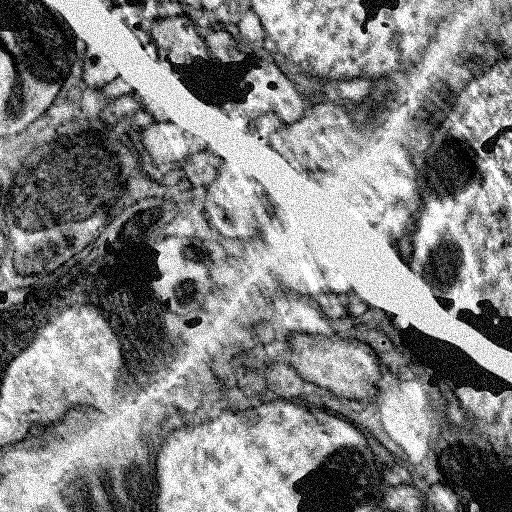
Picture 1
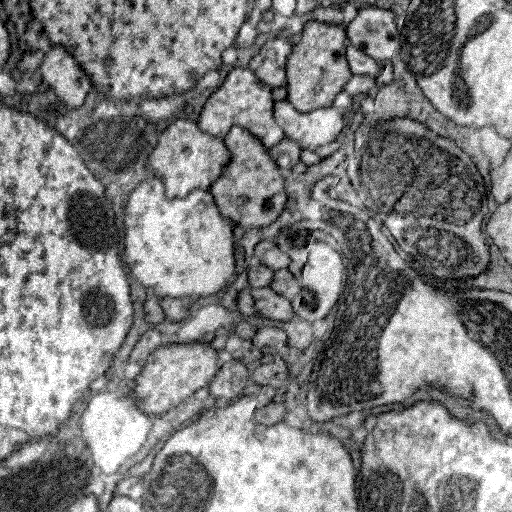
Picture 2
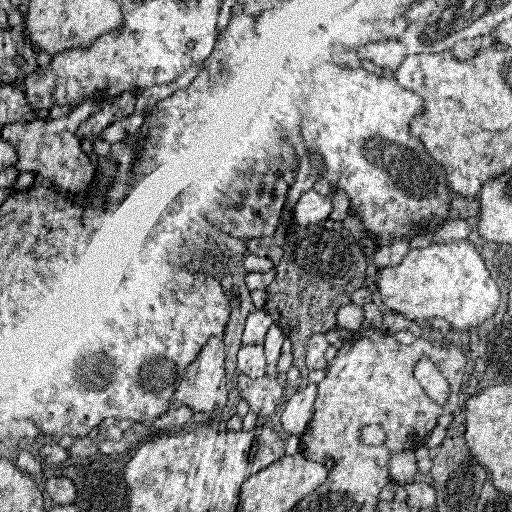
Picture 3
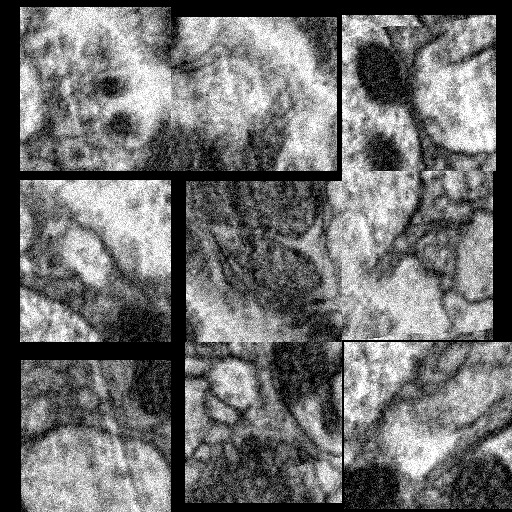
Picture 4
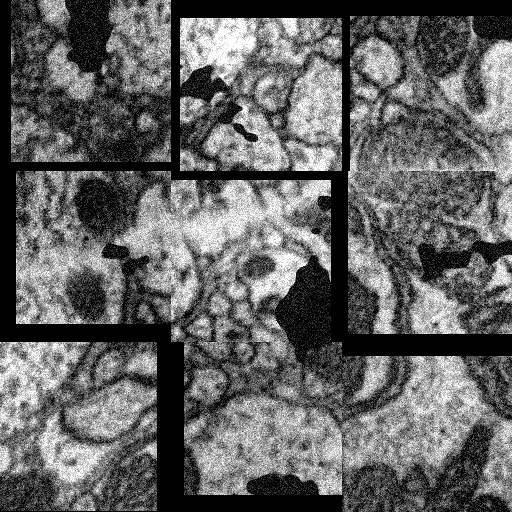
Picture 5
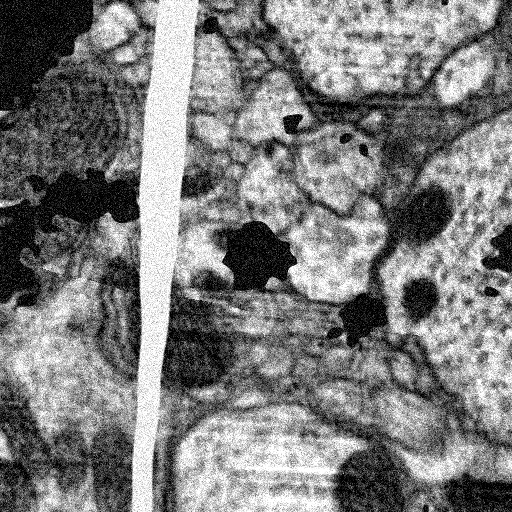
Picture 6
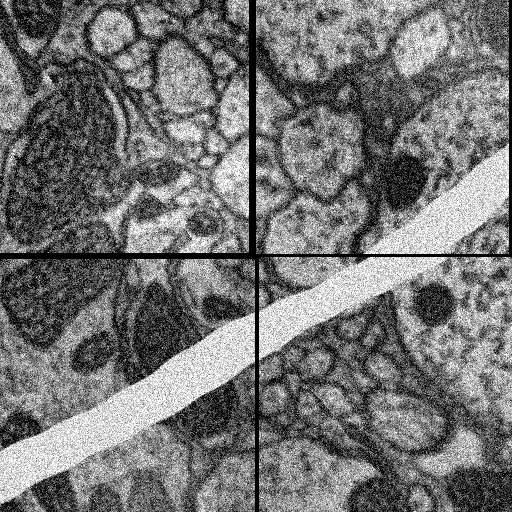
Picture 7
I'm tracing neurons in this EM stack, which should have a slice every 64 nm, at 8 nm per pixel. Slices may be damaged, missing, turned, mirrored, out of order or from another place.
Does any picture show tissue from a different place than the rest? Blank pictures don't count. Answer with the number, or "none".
3

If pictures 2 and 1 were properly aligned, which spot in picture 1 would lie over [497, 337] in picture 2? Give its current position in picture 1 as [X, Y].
[3, 348]

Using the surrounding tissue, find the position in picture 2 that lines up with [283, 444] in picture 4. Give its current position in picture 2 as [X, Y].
[411, 115]

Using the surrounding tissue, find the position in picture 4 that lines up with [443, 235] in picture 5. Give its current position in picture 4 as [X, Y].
[277, 258]

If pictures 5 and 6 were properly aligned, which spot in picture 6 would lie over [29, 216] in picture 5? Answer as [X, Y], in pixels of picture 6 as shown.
[493, 231]

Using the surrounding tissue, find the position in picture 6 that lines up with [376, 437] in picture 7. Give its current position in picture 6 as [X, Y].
[392, 439]

